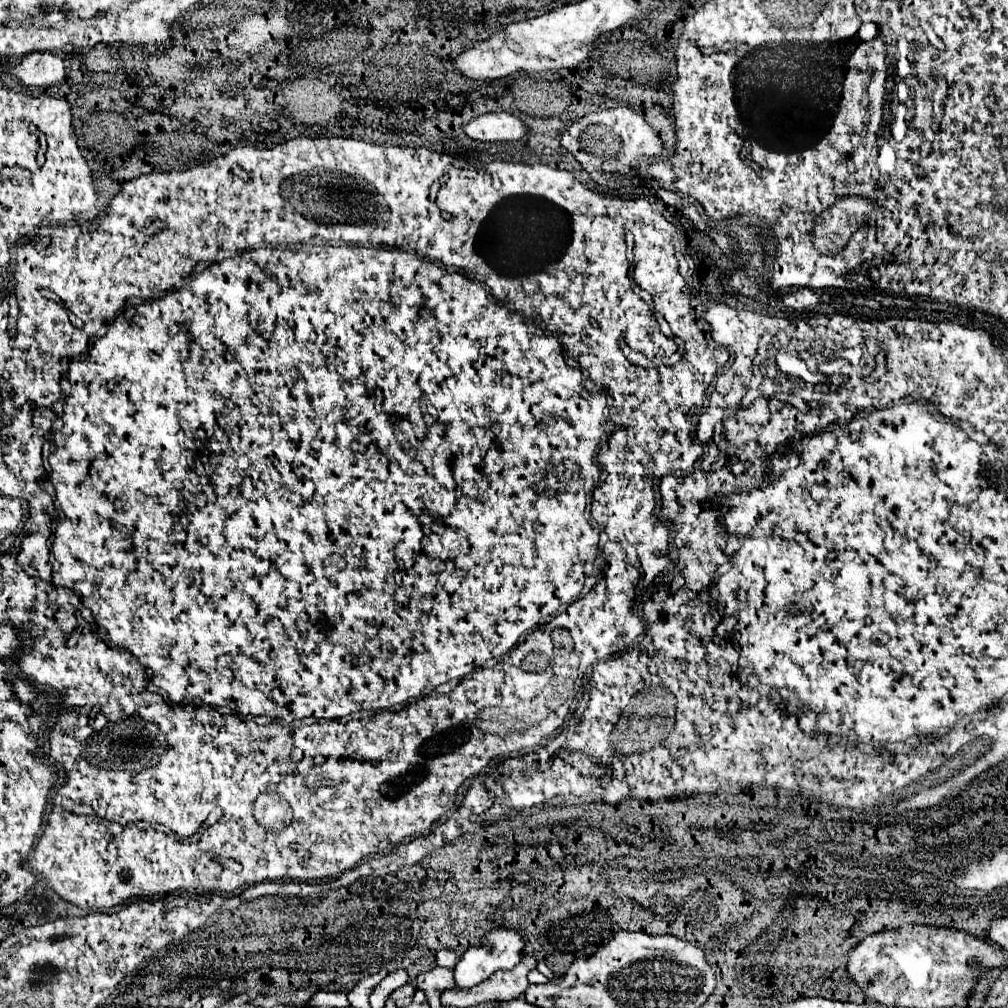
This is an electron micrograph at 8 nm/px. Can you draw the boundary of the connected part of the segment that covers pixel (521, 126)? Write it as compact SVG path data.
M486 113L464 127L466 135L476 141L520 141L530 129L522 119L510 113Z

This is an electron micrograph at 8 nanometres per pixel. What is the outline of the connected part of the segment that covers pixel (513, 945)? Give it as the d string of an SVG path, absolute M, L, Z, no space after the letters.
M494 929L486 933L486 943L470 947L454 967L454 981L458 989L470 989L486 981L498 969L512 969L520 961L524 947L518 931Z

